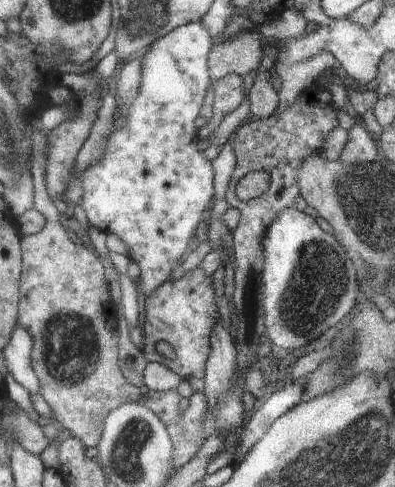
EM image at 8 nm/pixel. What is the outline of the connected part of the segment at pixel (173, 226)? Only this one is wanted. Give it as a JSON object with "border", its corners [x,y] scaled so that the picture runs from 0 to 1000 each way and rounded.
{"border":[[[514,43],[486,45],[484,49],[456,53],[451,60],[443,60],[441,66],[415,74],[410,82],[400,82],[365,115],[365,154],[357,189],[339,220],[329,226],[329,253],[319,257],[319,265],[309,265],[309,269],[299,269],[299,273],[284,277],[284,294],[271,294],[278,296],[278,310],[273,310],[268,326],[263,326],[253,339],[223,343],[213,351],[213,359],[208,359],[218,386],[208,425],[220,439],[223,458],[271,474],[271,478],[291,478],[299,483],[329,513],[329,532],[344,536],[359,550],[362,567],[357,569],[357,581],[367,606],[354,606],[354,610],[359,610],[354,618],[359,618],[359,626],[365,626],[365,630],[359,630],[359,651],[365,651],[365,655],[372,655],[372,622],[377,610],[390,600],[400,598],[410,585],[423,581],[425,573],[430,573],[430,561],[435,561],[441,550],[456,540],[451,532],[461,532],[461,524],[476,515],[481,491],[496,483],[506,458],[516,454],[516,429],[527,425],[527,413],[532,413],[537,400],[542,400],[542,380],[537,380],[537,363],[542,363],[542,355],[537,355],[537,333],[527,331],[516,318],[516,292],[501,290],[496,294],[504,267],[501,244],[514,236],[516,224],[524,220],[519,216],[522,199],[527,197],[527,187],[534,183],[532,170],[537,170],[537,166],[532,166],[532,156],[537,154],[537,150],[532,150],[532,138],[522,138],[522,117],[532,117],[527,113],[532,97],[537,97],[537,88],[532,88],[532,62],[514,49]]]}

